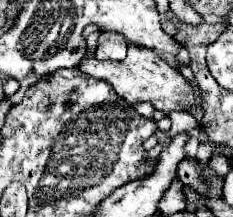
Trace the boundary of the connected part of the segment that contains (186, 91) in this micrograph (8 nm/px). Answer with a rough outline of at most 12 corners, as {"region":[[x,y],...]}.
{"region":[[152,49],[124,61],[86,55],[78,69],[130,105],[186,111],[194,87]]}

